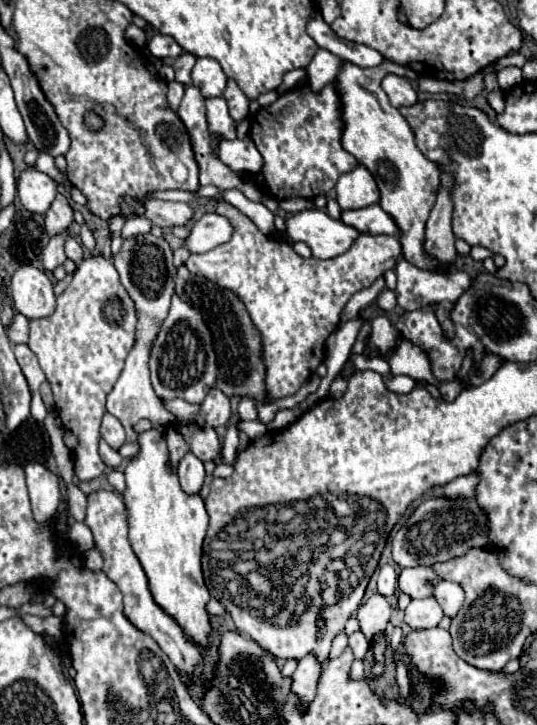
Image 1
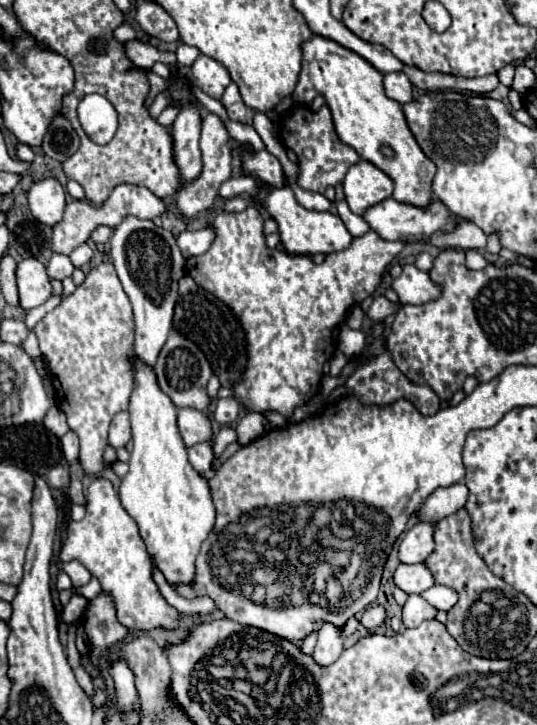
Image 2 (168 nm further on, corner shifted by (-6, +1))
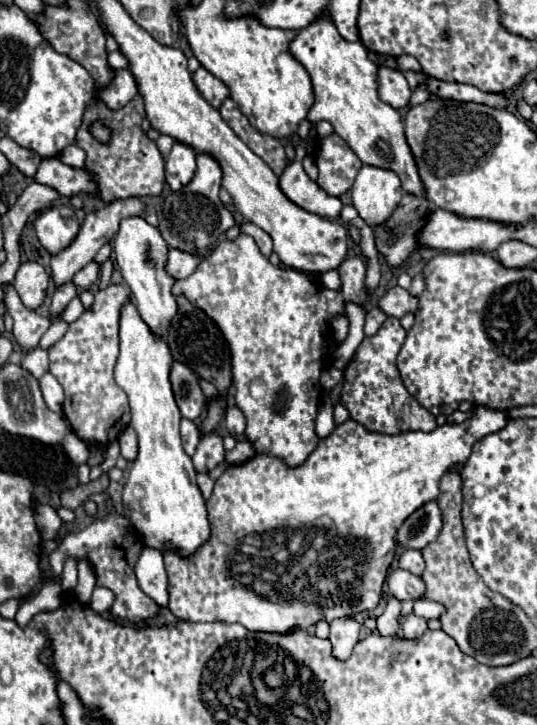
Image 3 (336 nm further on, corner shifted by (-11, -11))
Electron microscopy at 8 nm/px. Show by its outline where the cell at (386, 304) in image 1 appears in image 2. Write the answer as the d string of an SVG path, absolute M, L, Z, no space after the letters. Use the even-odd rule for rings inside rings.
M378 296L378 298L374 298L368 316L370 316L372 320L384 320L384 318L392 316L392 314L398 310L398 306L400 306L400 304L390 302L386 296Z

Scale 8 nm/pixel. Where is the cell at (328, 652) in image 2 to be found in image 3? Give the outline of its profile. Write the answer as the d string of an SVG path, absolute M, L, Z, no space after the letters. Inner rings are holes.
M349 616L335 618L331 622L329 640L331 640L333 652L335 652L335 656L339 656L339 660L347 660L351 656L351 650L359 640L359 630L361 630L361 624Z

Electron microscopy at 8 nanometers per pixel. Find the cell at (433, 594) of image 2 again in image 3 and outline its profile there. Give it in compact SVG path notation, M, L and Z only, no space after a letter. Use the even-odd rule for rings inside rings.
M415 600L413 606L413 614L421 616L425 620L429 618L439 618L443 614L443 606L439 602L431 602L431 600Z

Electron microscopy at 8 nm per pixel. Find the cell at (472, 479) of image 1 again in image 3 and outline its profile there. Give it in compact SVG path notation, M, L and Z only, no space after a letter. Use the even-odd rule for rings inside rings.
M435 500L423 504L417 508L397 530L397 544L403 548L413 548L413 550L423 550L427 544L435 540L441 528L441 512Z

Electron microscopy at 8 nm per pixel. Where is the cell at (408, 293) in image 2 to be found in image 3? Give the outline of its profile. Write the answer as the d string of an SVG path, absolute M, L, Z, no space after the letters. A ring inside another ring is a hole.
M393 286L391 290L385 292L383 298L379 298L377 306L387 316L403 318L407 312L415 312L417 310L417 298L413 298L407 290L403 290L399 286Z

